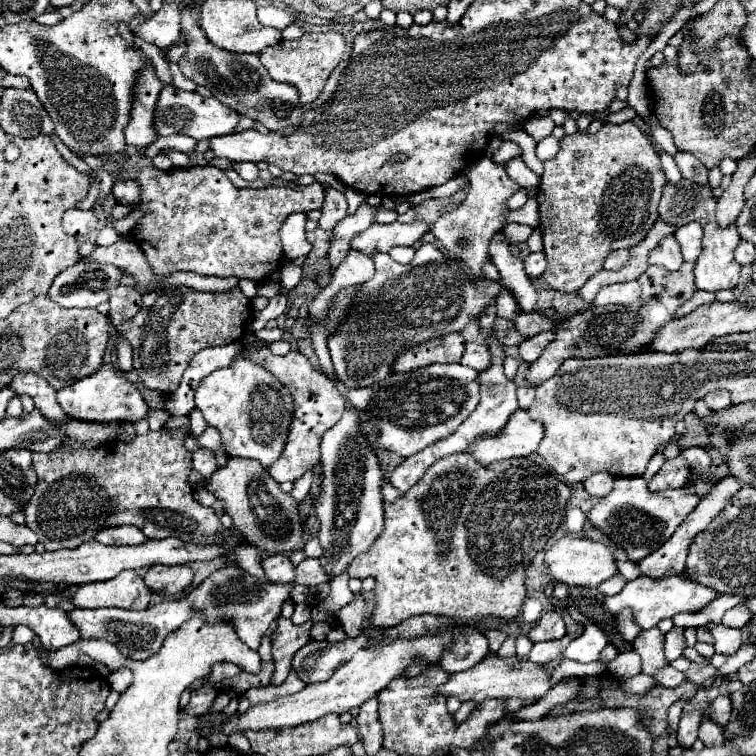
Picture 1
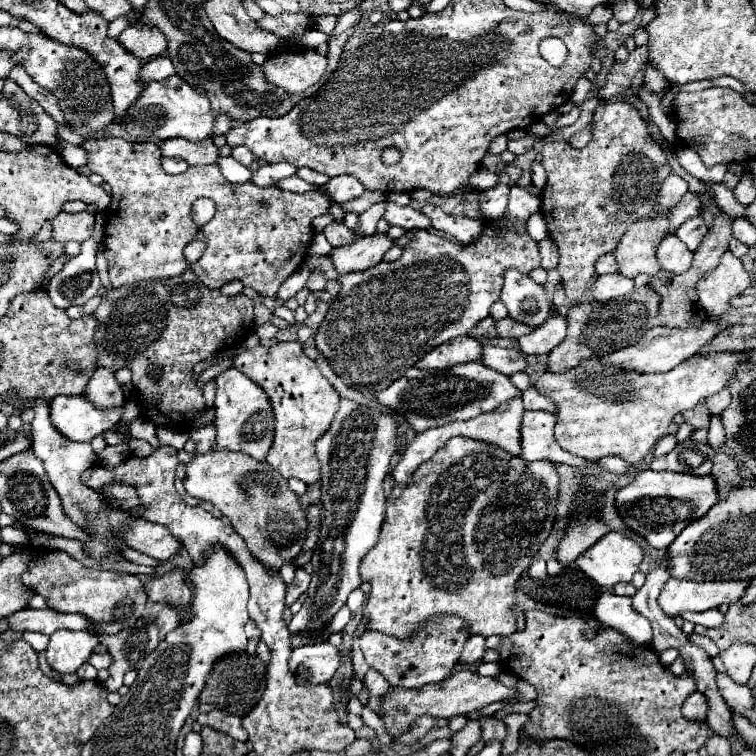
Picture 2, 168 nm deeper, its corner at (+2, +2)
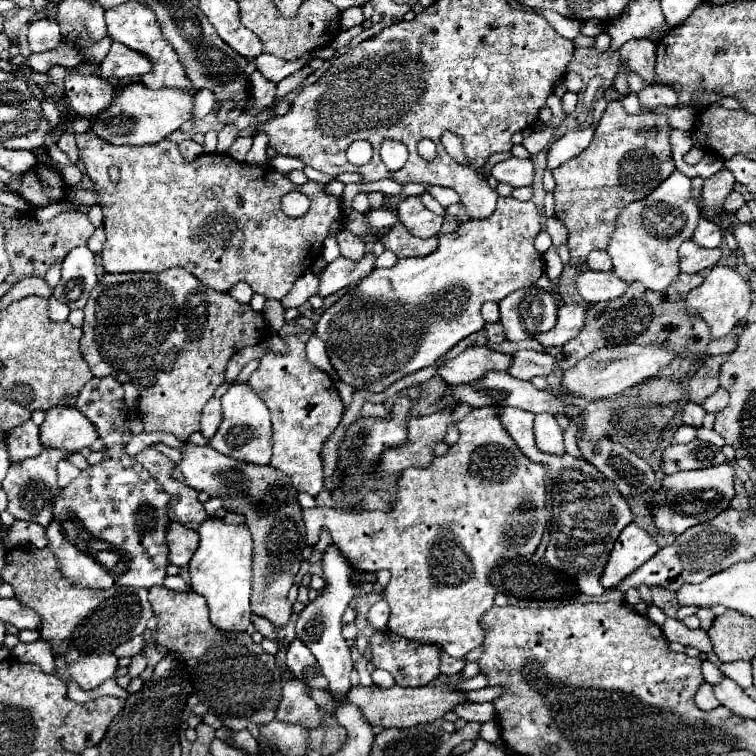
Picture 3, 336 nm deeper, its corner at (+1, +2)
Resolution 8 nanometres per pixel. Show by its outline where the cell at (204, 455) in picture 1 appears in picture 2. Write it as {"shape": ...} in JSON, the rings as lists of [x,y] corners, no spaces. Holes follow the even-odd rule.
{"shape":[[[213,424],[205,426],[205,428],[199,428],[195,432],[191,432],[191,438],[197,440],[197,448],[195,448],[195,454],[203,454],[203,452],[213,452],[213,442],[215,442],[215,428]]]}

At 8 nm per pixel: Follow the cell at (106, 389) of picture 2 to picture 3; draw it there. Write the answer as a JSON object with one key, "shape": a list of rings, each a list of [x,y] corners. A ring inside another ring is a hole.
{"shape":[[[112,376],[92,378],[78,394],[76,406],[96,426],[104,442],[104,460],[88,466],[66,488],[60,488],[52,508],[52,522],[46,528],[48,548],[54,552],[62,576],[76,588],[162,586],[166,566],[170,564],[166,542],[170,526],[166,506],[170,504],[170,496],[124,450],[122,434],[128,408],[124,404],[122,384],[112,380]]]}

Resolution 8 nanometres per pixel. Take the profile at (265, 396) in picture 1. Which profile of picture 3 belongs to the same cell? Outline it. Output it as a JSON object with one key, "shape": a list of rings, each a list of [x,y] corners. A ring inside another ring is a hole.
{"shape":[[[232,384],[230,390],[220,400],[224,418],[218,432],[212,436],[210,446],[236,460],[252,464],[268,464],[272,456],[272,432],[270,432],[270,412],[266,404],[248,388],[248,384]]]}

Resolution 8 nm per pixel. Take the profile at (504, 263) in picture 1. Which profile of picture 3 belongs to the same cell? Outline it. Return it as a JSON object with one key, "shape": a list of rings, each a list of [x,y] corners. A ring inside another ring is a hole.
{"shape":[[[520,288],[500,302],[500,324],[508,342],[530,340],[542,332],[554,328],[558,306],[550,292],[538,290],[536,296],[530,290]]]}

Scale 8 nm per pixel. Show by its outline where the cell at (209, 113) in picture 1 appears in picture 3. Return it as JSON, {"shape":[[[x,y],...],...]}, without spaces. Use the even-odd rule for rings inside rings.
{"shape":[[[140,82],[124,86],[112,104],[100,112],[100,116],[90,120],[90,130],[96,132],[102,140],[110,140],[112,144],[132,144],[132,146],[142,146],[142,144],[156,144],[164,140],[168,134],[174,130],[180,130],[180,126],[186,120],[192,120],[192,106],[194,106],[194,96],[178,90],[178,88],[162,88],[162,90],[150,90]]]}

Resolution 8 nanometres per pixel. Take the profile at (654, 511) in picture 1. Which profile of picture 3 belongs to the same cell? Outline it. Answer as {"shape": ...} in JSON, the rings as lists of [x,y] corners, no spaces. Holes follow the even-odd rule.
{"shape":[[[724,462],[712,468],[704,470],[690,470],[690,472],[676,472],[664,478],[662,488],[656,494],[654,502],[654,522],[660,532],[664,534],[682,534],[684,530],[702,524],[706,520],[712,520],[722,510],[730,506],[730,500],[734,498],[734,466],[732,462]]]}

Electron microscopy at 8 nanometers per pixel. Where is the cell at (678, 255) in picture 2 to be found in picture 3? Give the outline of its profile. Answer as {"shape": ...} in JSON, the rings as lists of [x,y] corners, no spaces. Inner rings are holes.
{"shape":[[[686,240],[680,246],[678,254],[680,254],[680,270],[686,272],[686,274],[696,274],[696,272],[710,270],[722,258],[722,250],[720,248],[716,248],[716,250],[700,248],[692,240]]]}

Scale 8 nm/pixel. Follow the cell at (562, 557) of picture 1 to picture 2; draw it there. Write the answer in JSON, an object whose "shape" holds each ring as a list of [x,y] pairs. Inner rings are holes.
{"shape":[[[609,532],[589,552],[583,552],[575,566],[583,570],[599,586],[615,586],[617,582],[631,582],[633,574],[639,570],[643,560],[643,550],[631,538],[621,532]]]}

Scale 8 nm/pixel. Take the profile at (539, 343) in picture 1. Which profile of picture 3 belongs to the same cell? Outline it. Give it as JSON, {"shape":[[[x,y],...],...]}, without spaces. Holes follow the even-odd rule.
{"shape":[[[564,304],[558,308],[558,322],[548,334],[536,336],[542,346],[562,346],[572,340],[584,326],[586,320],[586,306],[580,304]]]}

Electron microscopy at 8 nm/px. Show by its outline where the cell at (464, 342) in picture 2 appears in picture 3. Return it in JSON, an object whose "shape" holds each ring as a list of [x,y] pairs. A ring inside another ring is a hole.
{"shape":[[[472,346],[466,348],[460,356],[448,360],[444,366],[440,366],[438,374],[448,382],[448,384],[476,384],[484,372],[490,370],[500,370],[506,372],[512,364],[512,356],[494,352],[486,346]]]}

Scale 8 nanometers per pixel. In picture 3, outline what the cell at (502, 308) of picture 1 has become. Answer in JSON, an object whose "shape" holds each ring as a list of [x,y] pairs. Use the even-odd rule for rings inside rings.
{"shape":[[[486,302],[482,306],[482,318],[486,322],[498,322],[500,320],[500,310],[498,310],[498,302]]]}

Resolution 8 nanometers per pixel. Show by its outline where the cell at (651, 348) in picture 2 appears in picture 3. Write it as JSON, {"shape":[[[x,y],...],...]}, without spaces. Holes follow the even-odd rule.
{"shape":[[[626,344],[626,346],[608,346],[592,352],[584,360],[580,360],[574,368],[566,370],[560,382],[560,390],[584,398],[588,402],[608,398],[614,394],[620,394],[622,390],[652,378],[656,372],[660,372],[666,364],[670,364],[676,358],[674,352],[670,352],[664,346],[638,346],[638,344]]]}

